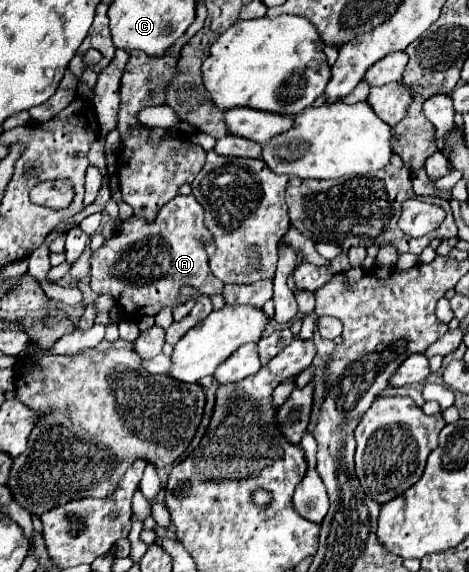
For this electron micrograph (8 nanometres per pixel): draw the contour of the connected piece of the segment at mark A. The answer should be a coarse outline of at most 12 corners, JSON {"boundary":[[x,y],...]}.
{"boundary":[[174,197],[90,257],[124,317],[174,313],[182,287],[222,293],[204,209]]}

